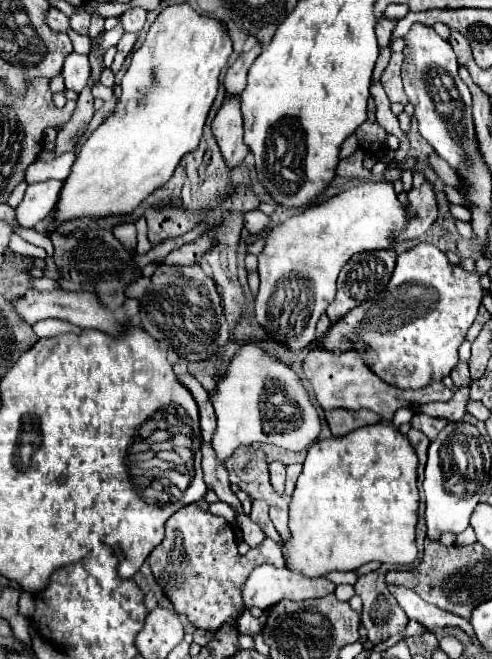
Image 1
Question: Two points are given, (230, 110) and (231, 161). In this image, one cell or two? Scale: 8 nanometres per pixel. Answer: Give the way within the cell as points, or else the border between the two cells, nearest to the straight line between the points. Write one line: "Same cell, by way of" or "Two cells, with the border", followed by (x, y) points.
Same cell, by way of (229, 159)

